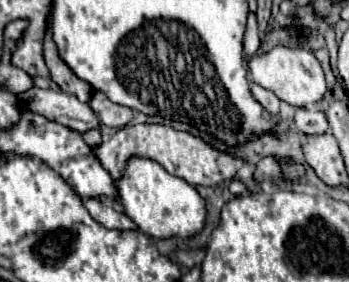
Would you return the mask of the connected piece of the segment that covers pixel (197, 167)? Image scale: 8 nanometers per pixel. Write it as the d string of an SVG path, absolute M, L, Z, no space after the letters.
M126 125L118 129L110 139L92 147L92 153L102 163L102 167L116 179L122 175L126 161L134 155L140 155L140 157L158 161L168 173L188 181L190 185L218 185L224 179L232 179L236 171L244 165L244 159L222 151L222 173L220 173L220 167L218 167L220 151L218 149L214 149L202 137L196 137L186 131L178 131L170 125Z

